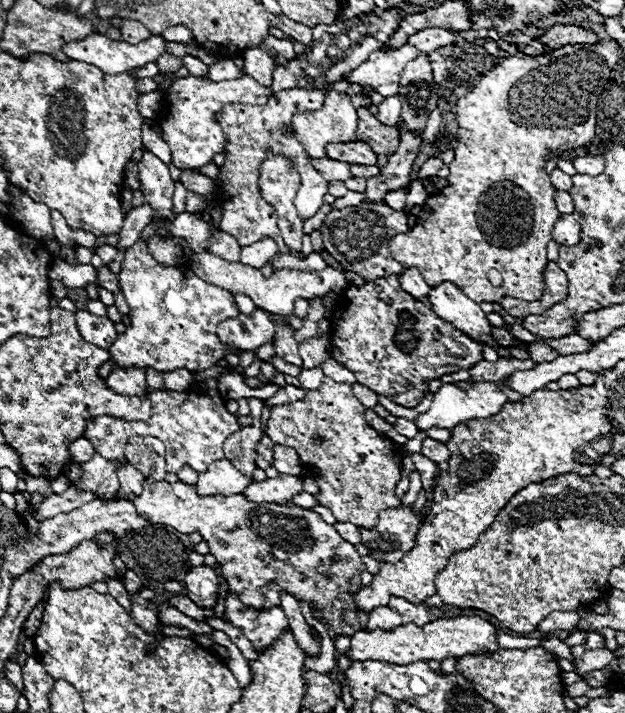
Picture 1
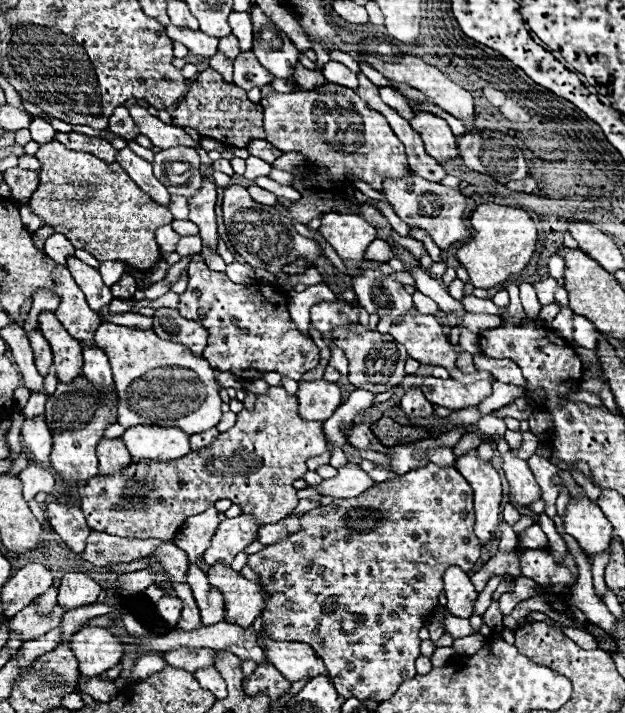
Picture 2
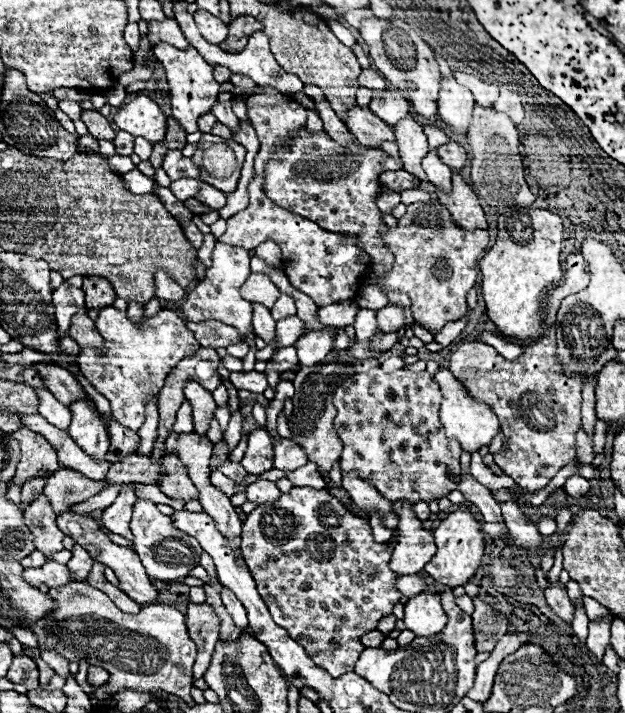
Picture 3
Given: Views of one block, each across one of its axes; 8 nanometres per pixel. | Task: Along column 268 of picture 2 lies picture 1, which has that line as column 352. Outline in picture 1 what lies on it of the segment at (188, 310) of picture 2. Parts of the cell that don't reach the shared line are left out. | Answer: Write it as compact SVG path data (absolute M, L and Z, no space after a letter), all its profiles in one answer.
M396 276L368 282L364 286L348 286L336 300L336 310L330 320L330 336L334 340L332 358L336 362L354 372L362 386L368 386L372 392L382 394L406 408L420 404L432 380L458 370L468 370L482 360L482 344L474 344L470 336L458 332L458 328L454 328L450 322L434 316L426 304L408 296L400 288Z

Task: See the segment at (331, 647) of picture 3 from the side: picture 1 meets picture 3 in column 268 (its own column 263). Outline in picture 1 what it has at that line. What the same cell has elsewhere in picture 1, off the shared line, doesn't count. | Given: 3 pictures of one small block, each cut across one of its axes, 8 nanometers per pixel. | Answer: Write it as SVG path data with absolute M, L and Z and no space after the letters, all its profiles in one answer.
M146 478L142 494L136 496L132 502L138 504L138 512L150 516L154 524L172 526L182 534L198 532L204 542L208 542L210 554L222 566L222 576L226 578L228 590L234 592L244 606L250 606L252 610L270 610L274 606L280 606L280 592L286 590L300 604L306 602L310 608L316 606L324 614L326 622L332 626L334 634L338 632L338 636L354 636L354 632L362 630L358 620L358 608L354 604L354 594L362 586L360 574L366 570L366 564L362 562L358 550L350 542L342 540L336 528L332 524L326 524L316 512L286 504L254 504L246 496L200 496L196 494L194 486L182 482L170 484L166 480L156 482L150 478Z

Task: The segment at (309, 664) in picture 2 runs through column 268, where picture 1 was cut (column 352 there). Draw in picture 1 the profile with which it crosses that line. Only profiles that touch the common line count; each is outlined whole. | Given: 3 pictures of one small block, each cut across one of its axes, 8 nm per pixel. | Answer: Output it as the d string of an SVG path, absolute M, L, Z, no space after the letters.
M458 616L458 618L442 618L436 622L418 628L416 624L404 624L394 630L360 630L352 636L352 646L346 650L346 656L352 662L364 660L380 660L388 664L412 664L412 662L428 662L428 660L444 660L444 658L460 658L470 652L494 652L496 646L496 628L478 618L478 616Z

